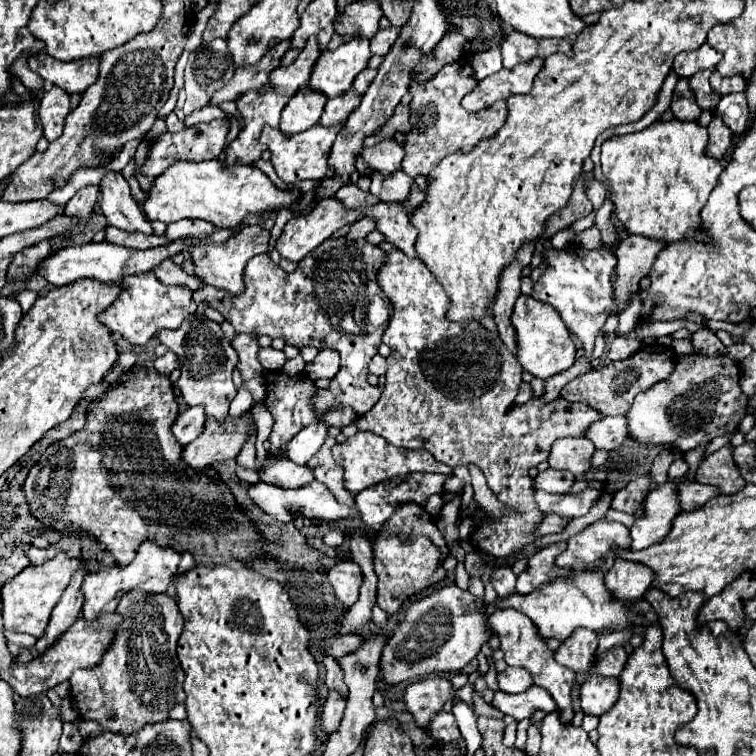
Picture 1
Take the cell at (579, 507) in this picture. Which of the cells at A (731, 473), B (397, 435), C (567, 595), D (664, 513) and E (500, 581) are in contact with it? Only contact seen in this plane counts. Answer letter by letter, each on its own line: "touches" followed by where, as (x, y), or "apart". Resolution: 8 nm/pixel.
A: apart
B: touches (537, 504)
C: apart
D: apart
E: apart

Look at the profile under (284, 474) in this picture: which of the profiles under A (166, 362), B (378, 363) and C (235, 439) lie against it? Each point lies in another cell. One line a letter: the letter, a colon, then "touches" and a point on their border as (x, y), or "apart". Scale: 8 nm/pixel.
A: apart
B: apart
C: apart

